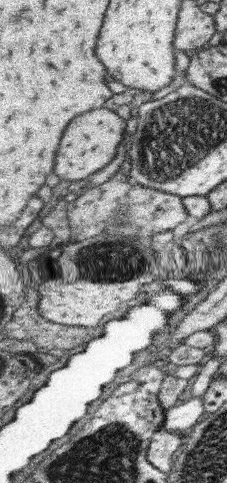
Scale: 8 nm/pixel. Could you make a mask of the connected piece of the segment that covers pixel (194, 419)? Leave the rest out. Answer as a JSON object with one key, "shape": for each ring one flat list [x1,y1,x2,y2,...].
{"shape":[[187,397,180,405,167,409,164,429,182,434,201,423,206,414,204,397]]}

